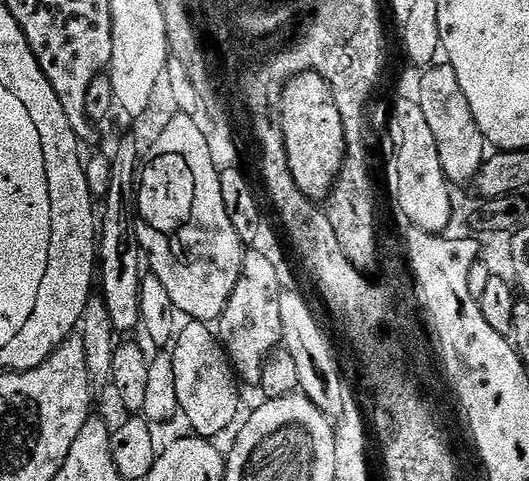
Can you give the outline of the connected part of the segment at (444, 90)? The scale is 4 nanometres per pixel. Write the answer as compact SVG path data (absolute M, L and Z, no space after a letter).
M449 64L432 65L422 71L418 79L420 84L418 106L428 121L433 132L437 152L440 154L444 176L448 183L470 183L479 173L480 166L485 161L483 146L485 139L473 112L469 108L469 100L465 100L465 92L461 92L461 84L457 80L457 72Z

